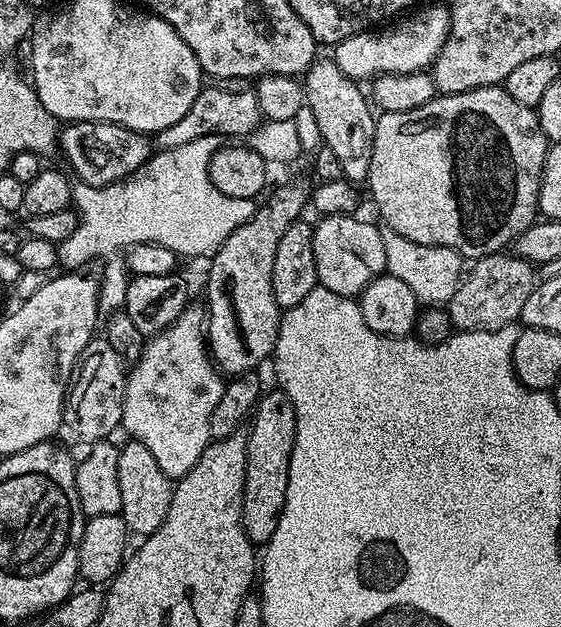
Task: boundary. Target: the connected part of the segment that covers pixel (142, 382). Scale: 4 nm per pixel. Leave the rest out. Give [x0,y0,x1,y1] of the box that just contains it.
[121,307,225,479]

